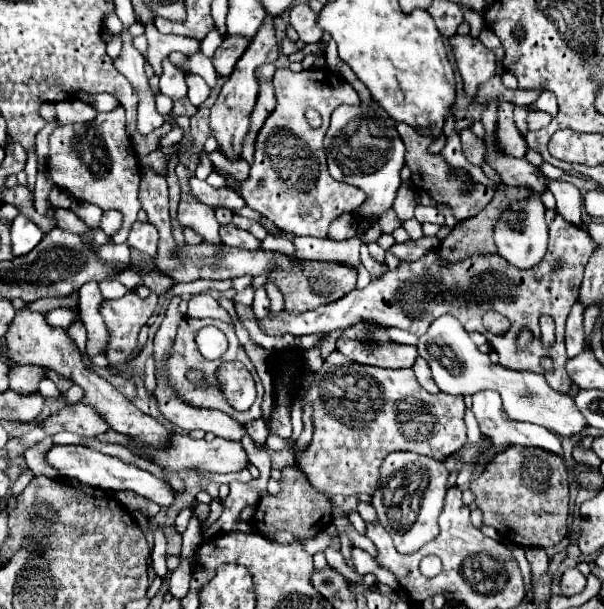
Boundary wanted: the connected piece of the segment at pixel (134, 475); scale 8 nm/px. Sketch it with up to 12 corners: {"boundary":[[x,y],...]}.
{"boundary":[[57,445],[47,453],[59,475],[89,487],[129,489],[171,507],[173,489],[137,465]]}

